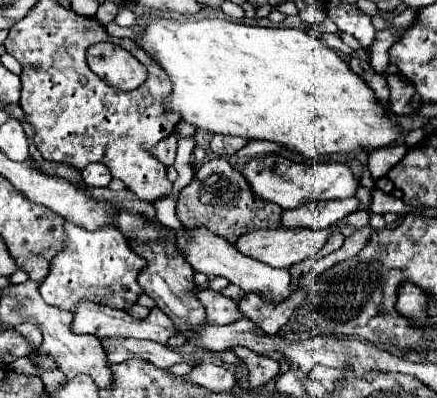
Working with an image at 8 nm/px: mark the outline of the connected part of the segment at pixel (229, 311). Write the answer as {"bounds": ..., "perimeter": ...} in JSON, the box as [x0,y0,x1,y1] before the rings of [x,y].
{"bounds":[195,290,241,324],"perimeter":[[[199,290],[195,294],[199,302],[205,308],[207,314],[207,324],[231,324],[241,318],[241,312],[237,308],[237,302],[225,298],[219,292],[213,290]]]}

